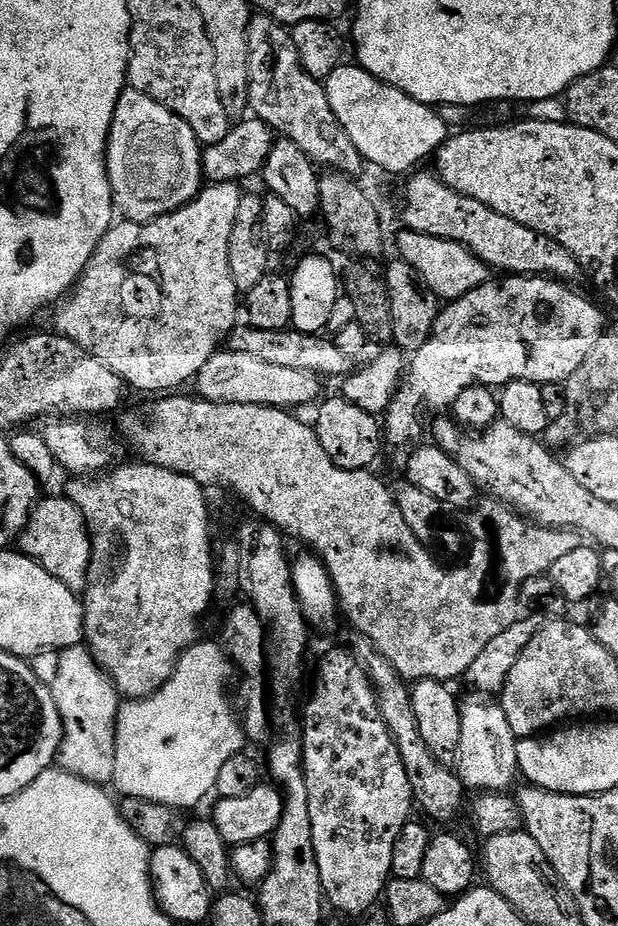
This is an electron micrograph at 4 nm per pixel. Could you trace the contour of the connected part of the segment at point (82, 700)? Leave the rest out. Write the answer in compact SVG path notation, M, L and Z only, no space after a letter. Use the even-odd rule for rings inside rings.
M87 643L61 648L59 653L58 674L50 686L64 727L59 767L91 784L111 785L116 750L116 719L120 713L122 697L108 673L96 665L92 649Z

